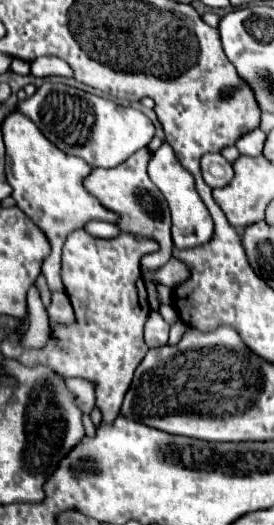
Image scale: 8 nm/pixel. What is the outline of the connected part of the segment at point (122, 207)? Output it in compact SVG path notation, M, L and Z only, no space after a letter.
M143 148L115 168L107 168L107 170L95 168L85 178L85 188L93 196L97 196L105 208L123 216L123 220L119 220L119 228L125 234L145 234L145 236L155 238L157 242L171 242L169 206L163 194L159 192L159 188L147 176L149 158L151 158L151 152Z

